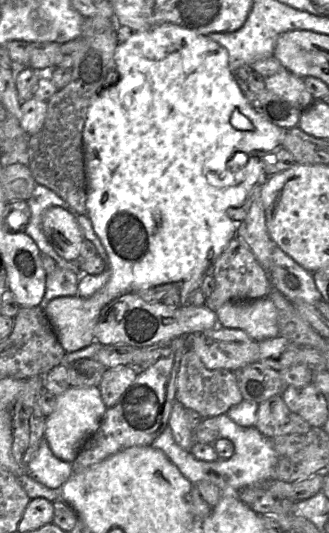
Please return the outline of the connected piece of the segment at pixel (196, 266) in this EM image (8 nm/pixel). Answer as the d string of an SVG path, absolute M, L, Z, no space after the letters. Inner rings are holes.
M160 24L149 29L143 31L124 31L122 35L120 35L120 41L116 47L114 53L114 62L115 62L115 71L118 75L118 79L115 83L102 88L99 92L96 93L94 98L92 99L86 115L86 120L84 123L83 128L83 135L82 135L82 147L83 147L83 155L84 155L84 169L85 169L85 177L86 177L86 208L87 208L87 216L89 217L93 229L97 236L99 237L101 243L103 244L107 256L107 269L110 271L110 276L108 281L102 286L99 290L97 290L92 296L90 297L80 297L78 295L74 296L60 296L56 297L53 300L50 300L46 306L44 307L44 312L47 315L55 333L57 335L58 341L60 342L61 346L65 350L65 352L74 352L78 351L88 345L90 345L94 339L94 329L99 321L99 316L102 308L114 300L115 298L119 297L120 295L126 292L137 292L139 290L143 290L149 288L151 286L166 284L166 283L182 283L186 280L189 280L195 274L203 274L209 273L213 263L219 257L219 255L223 252L226 248L228 243L232 238L238 235L238 228L244 219L245 216L245 200L251 188L254 185L259 184L262 180L264 180L264 167L263 162L261 160L262 153L268 153L274 150L275 148L283 148L281 146L282 137L284 134L284 129L274 125L273 123L269 122L262 114L256 111L248 100L243 95L242 91L240 90L238 84L235 81L235 78L230 71L229 68L229 56L227 50L222 47L217 42L213 41L208 37L208 35L196 34L195 32L179 27L173 24Z

